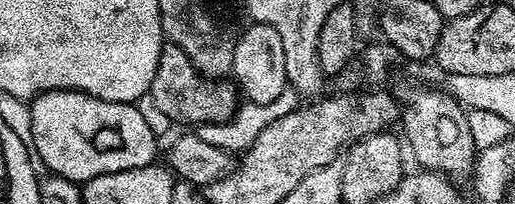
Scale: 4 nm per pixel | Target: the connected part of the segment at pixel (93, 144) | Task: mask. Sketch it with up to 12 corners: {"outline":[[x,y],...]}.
{"outline":[[85,91],[30,103],[36,159],[77,185],[151,167],[131,103]]}

